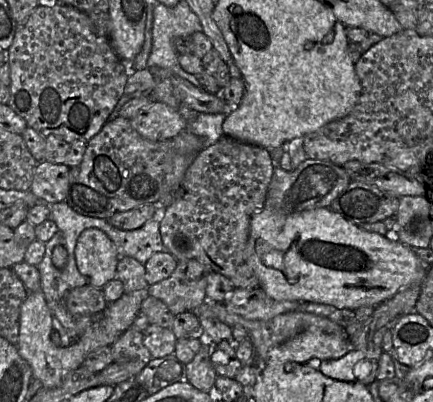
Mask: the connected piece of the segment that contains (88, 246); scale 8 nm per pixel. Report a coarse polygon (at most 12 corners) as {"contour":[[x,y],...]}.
{"contour":[[97,228],[78,237],[75,258],[89,285],[116,278],[118,253]]}

